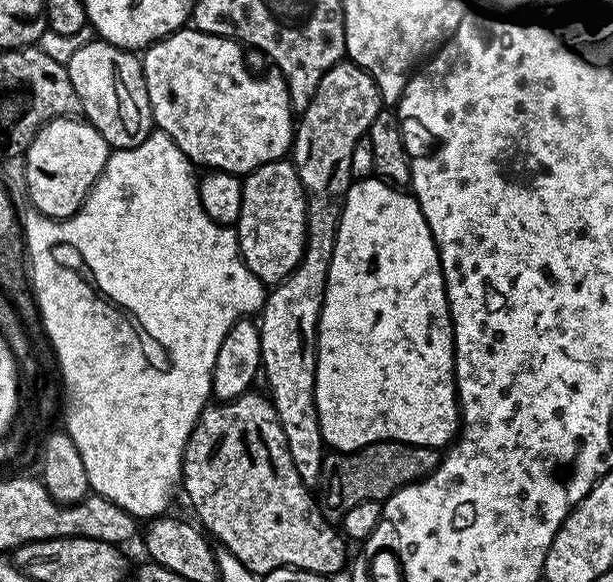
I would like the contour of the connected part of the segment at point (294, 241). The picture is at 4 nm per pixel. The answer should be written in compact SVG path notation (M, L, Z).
M292 161L268 162L244 175L243 204L239 208L239 220L236 224L237 243L241 249L241 258L260 282L276 284L296 268L305 251L305 189L297 175Z

